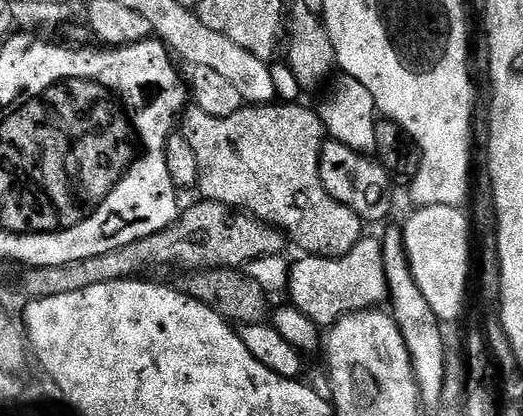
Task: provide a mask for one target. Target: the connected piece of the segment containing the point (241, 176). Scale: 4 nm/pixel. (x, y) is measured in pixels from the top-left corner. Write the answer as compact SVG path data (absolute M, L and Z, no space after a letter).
M273 103L215 117L188 107L179 118L178 129L198 159L198 193L203 200L217 201L275 225L291 244L313 257L346 255L365 236L365 222L322 185L320 156L326 134L315 108L307 109L304 103Z

